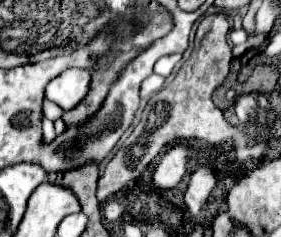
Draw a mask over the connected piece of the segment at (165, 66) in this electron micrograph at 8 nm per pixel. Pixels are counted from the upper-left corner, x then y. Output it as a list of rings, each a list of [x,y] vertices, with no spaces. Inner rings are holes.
[[[169,54],[169,56],[159,58],[157,64],[155,64],[155,72],[167,78],[167,76],[173,72],[173,68],[175,68],[175,64],[177,64],[179,60],[181,60],[181,54]]]

